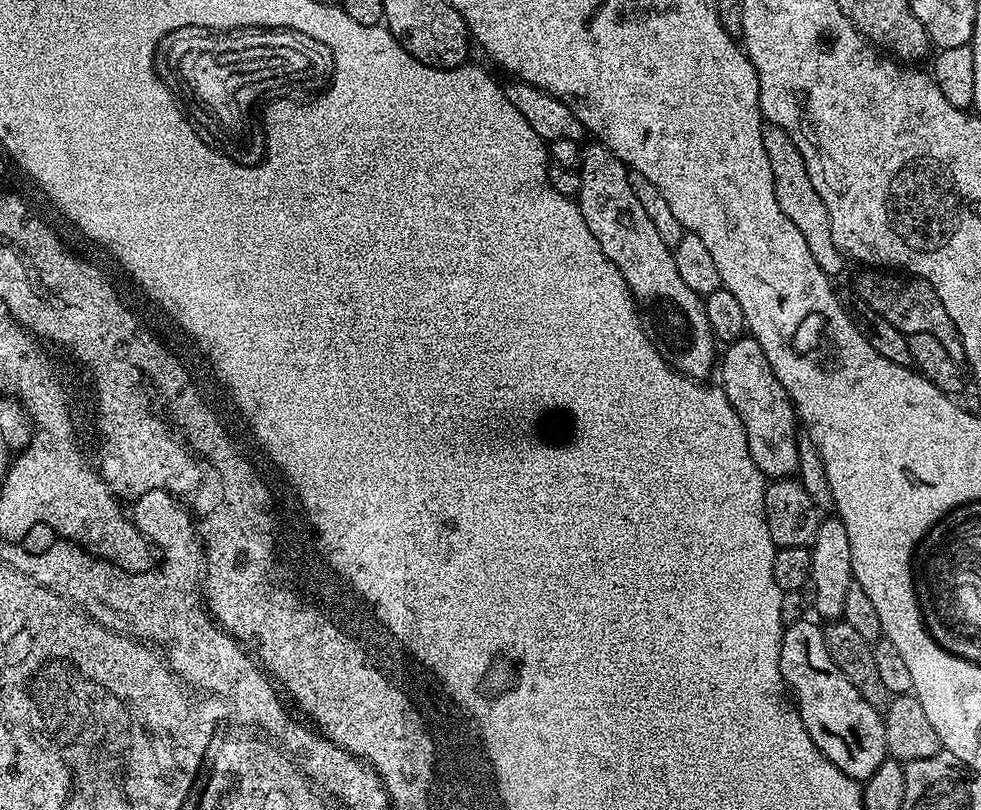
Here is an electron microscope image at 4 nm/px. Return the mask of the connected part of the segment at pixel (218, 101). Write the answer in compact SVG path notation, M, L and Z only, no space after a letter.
M179 28L176 32L171 32L169 36L164 36L162 42L156 48L156 72L162 78L162 82L167 86L172 93L176 96L176 99L180 102L180 107L184 109L189 120L192 121L197 132L213 145L217 152L220 152L226 158L230 158L235 164L241 164L242 166L254 167L255 164L259 164L264 158L265 144L264 144L264 129L262 127L262 102L267 101L269 97L272 98L284 98L289 94L298 94L294 92L312 92L325 87L326 81L329 79L332 71L332 55L330 50L324 44L319 44L316 40L310 40L308 37L303 36L300 32L294 32L291 30L269 30L266 28L254 28L250 30L250 38L240 38L240 48L246 48L246 56L244 58L224 58L228 62L214 62L214 58L206 58L206 30L192 31L187 28Z

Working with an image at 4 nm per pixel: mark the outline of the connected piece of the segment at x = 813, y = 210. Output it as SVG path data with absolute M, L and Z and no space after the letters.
M764 124L762 130L762 146L766 146L766 158L770 158L770 170L774 174L774 194L778 198L778 206L782 206L782 214L802 230L802 238L806 238L806 246L810 246L810 254L814 254L814 262L830 278L843 270L846 265L844 253L834 246L834 234L830 234L830 214L826 210L826 202L818 198L818 190L814 190L814 182L810 182L810 174L806 170L806 162L794 146L790 134L782 130L782 126Z

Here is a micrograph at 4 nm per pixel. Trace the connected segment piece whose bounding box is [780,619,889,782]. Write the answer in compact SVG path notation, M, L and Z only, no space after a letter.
M809 619L800 629L784 635L780 666L785 685L800 709L802 722L810 738L814 738L814 746L818 746L842 774L861 782L871 778L889 755L881 709L870 706L870 702L858 694L854 682L838 670L834 658L830 658L826 650L819 623Z

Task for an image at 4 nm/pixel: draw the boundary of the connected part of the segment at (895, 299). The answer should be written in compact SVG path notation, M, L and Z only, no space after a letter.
M864 270L856 280L856 292L865 309L876 311L907 337L914 334L934 334L934 338L938 338L938 342L942 342L942 346L950 350L950 358L964 360L964 347L958 330L954 322L950 322L946 306L942 306L938 294L934 294L934 290L925 280L911 274L897 274L892 270Z

